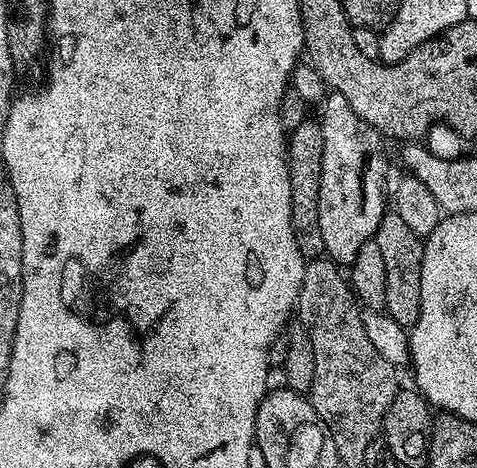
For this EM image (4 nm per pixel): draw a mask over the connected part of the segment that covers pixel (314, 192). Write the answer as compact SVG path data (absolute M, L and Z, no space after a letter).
M316 118L305 119L297 128L292 128L287 139L287 158L289 160L289 180L291 181L291 233L295 233L295 245L299 245L299 253L306 260L319 259L325 255L323 233L319 229L319 177L323 165L323 133L321 124Z

